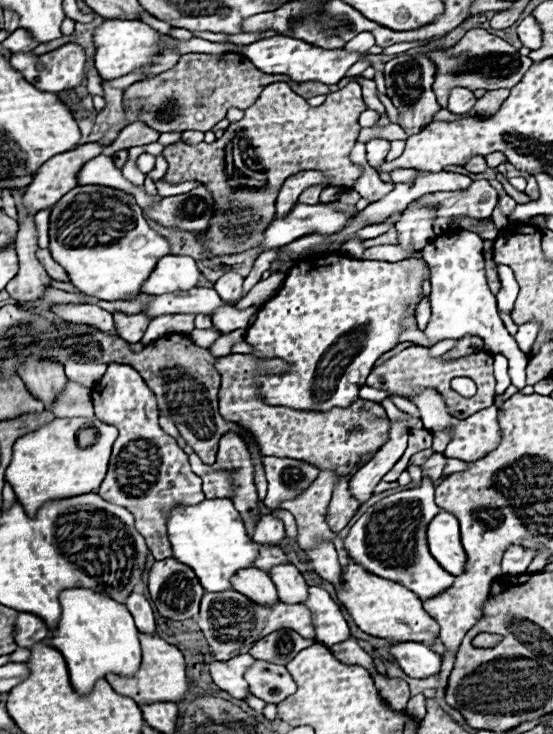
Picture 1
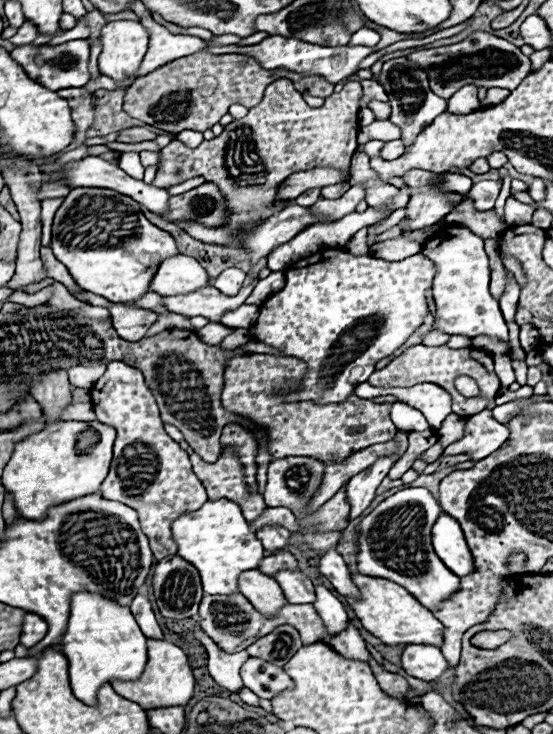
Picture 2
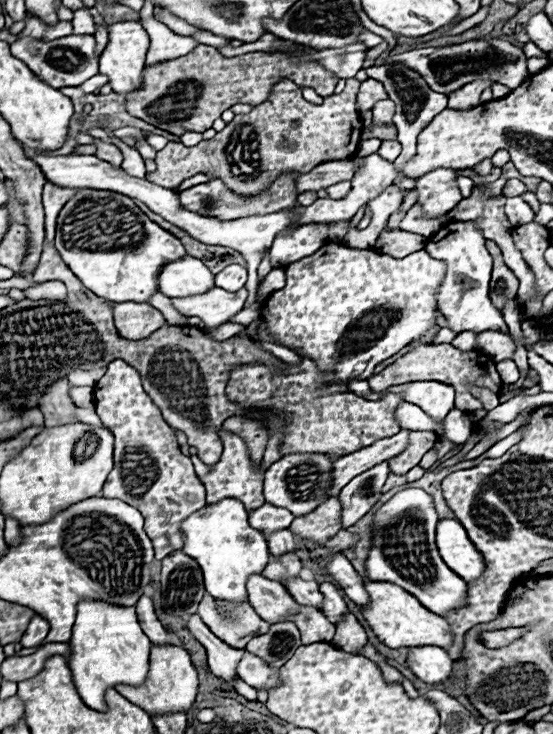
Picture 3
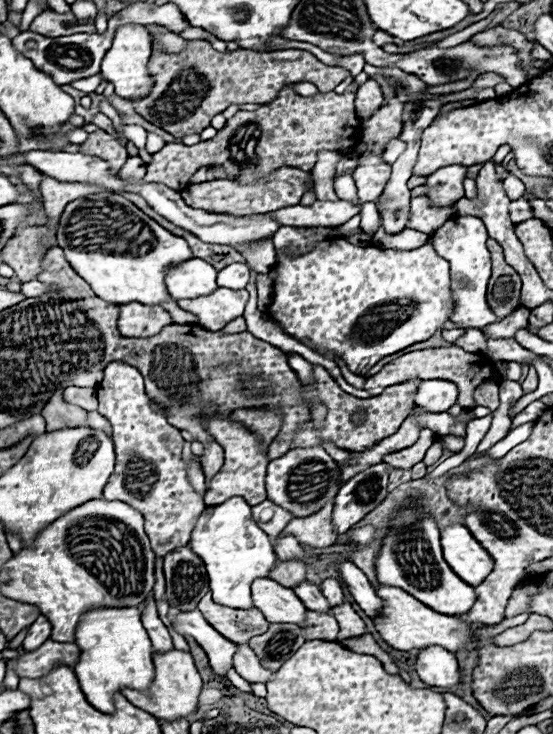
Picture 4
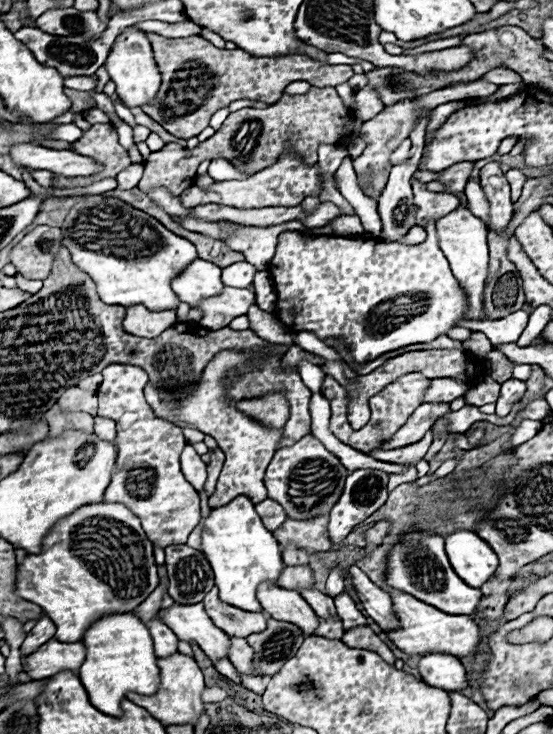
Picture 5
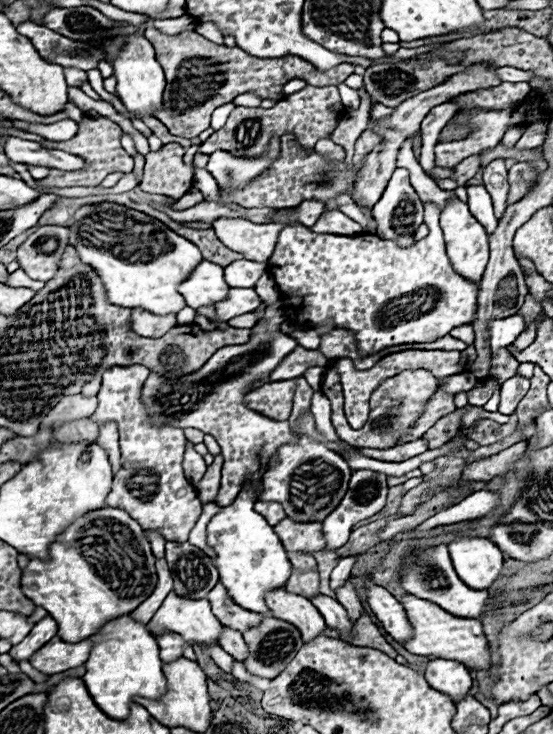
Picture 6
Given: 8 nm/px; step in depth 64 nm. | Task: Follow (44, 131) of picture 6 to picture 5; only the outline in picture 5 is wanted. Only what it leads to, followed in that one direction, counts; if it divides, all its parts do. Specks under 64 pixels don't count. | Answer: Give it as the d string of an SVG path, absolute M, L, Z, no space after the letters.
M62 124L56 130L52 130L52 136L56 140L64 140L64 142L76 142L82 138L82 130L76 124Z

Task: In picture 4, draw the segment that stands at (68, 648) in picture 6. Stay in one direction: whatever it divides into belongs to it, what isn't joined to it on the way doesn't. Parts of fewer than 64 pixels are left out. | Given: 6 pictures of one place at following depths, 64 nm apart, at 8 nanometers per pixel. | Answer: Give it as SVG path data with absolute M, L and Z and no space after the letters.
M46 640L34 652L22 654L14 662L14 672L18 674L18 678L38 678L38 676L48 674L56 662L72 668L78 660L78 654L80 652L78 652L76 644L62 644L62 642Z

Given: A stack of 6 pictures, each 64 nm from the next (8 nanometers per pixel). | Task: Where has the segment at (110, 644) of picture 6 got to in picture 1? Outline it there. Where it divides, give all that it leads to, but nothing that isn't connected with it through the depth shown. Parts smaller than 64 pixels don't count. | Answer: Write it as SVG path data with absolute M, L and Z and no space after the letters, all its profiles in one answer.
M66 590L60 594L62 614L52 630L52 646L64 656L72 686L78 694L88 694L98 678L106 674L130 676L140 666L138 630L128 608L94 590Z

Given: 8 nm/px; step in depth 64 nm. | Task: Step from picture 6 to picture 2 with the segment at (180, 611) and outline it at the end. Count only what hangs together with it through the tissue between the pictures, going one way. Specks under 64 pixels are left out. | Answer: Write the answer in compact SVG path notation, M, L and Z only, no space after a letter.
M196 628L196 638L208 650L208 672L214 678L214 682L218 686L238 694L244 688L242 678L240 678L240 668L250 656L244 650L238 654L222 654L218 650L218 646L214 646L214 642L210 642L210 638L200 628Z

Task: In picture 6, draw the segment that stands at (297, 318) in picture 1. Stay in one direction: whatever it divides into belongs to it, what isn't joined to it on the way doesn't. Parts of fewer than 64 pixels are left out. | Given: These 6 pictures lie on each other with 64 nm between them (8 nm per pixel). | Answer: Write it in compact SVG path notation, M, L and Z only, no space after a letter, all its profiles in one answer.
M426 204L424 224L430 232L424 240L410 248L400 248L396 242L382 240L372 234L350 238L338 234L314 234L306 226L284 228L278 236L278 244L268 260L268 266L284 298L286 320L302 328L318 328L332 320L334 328L346 328L354 334L358 342L358 356L370 356L400 344L434 342L446 336L452 328L470 324L476 314L478 286L452 270L438 218L438 208L434 204Z

